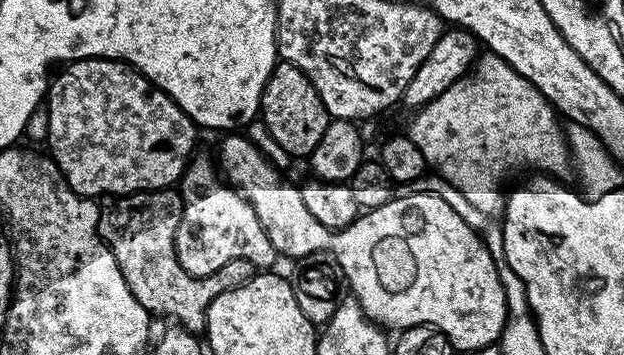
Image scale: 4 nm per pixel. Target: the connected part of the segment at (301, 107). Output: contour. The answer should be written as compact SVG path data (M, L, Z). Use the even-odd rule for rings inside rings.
M275 63L274 72L268 77L266 88L262 90L260 122L266 126L268 133L272 133L272 137L276 137L276 141L280 141L280 146L291 157L309 157L330 121L309 74L296 63Z

